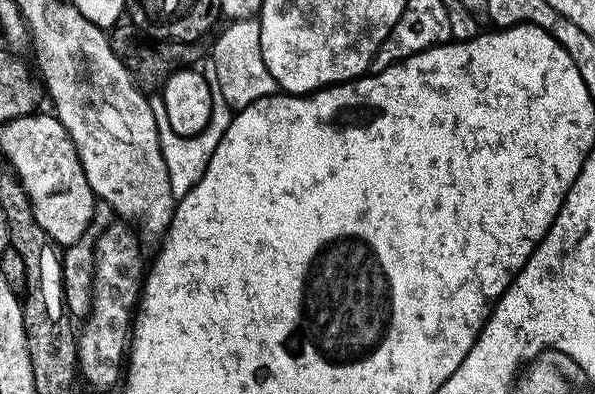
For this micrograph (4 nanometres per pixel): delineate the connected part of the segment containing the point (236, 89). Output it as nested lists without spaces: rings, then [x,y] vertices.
[[[241,18],[231,21],[217,38],[210,50],[211,67],[216,72],[220,92],[231,109],[239,110],[258,99],[266,98],[277,91],[274,78],[264,63],[260,50],[260,26],[258,20]]]

